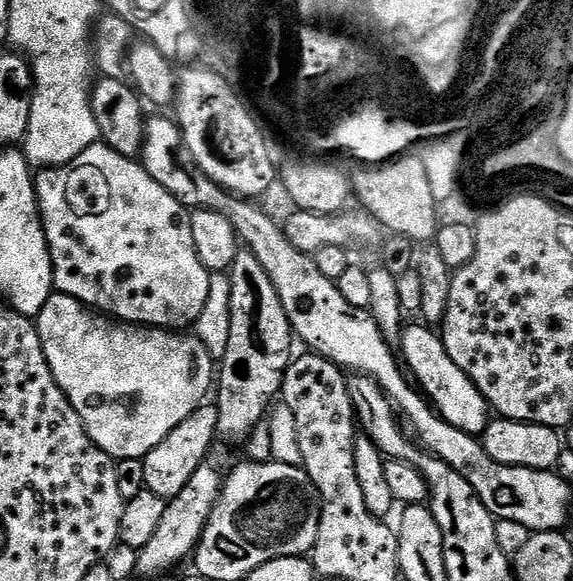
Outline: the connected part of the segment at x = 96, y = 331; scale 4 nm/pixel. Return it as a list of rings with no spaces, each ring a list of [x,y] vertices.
[[[57,292],[51,294],[48,304],[44,304],[44,308],[38,313],[36,325],[40,344],[44,348],[44,356],[48,360],[48,368],[52,368],[52,376],[56,380],[56,384],[60,384],[60,388],[68,396],[72,408],[76,408],[76,412],[91,440],[105,454],[110,455],[115,460],[120,458],[145,458],[148,452],[152,452],[152,448],[156,448],[156,444],[160,444],[160,440],[164,440],[164,436],[168,436],[168,432],[172,432],[172,428],[176,428],[176,424],[188,420],[188,416],[192,416],[192,412],[207,401],[206,393],[209,390],[211,393],[212,383],[216,378],[216,366],[206,345],[193,333],[175,332],[170,328],[143,328],[137,324],[123,324],[118,320],[111,321],[109,317],[83,306],[72,296]]]

